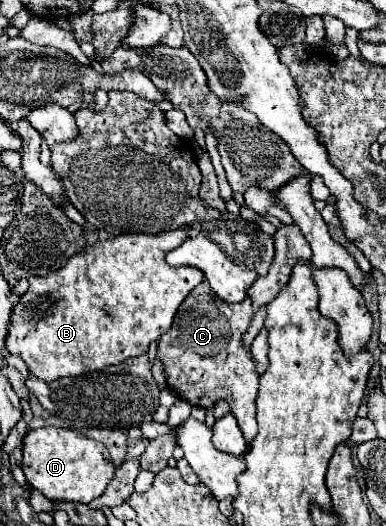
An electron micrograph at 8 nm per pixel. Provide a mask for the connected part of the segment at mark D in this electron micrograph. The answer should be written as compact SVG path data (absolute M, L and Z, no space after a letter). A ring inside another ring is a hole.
M36 428L22 440L22 472L30 486L40 490L48 500L90 504L100 498L114 476L114 464L108 458L104 444L80 436L66 428Z

